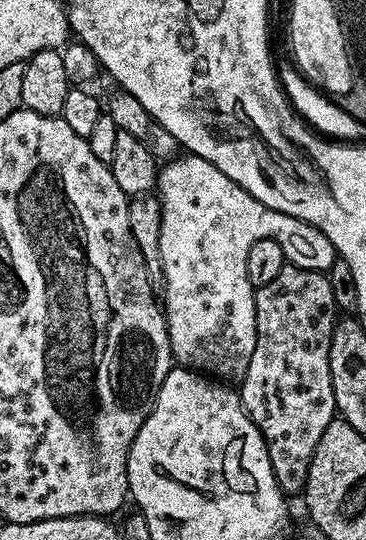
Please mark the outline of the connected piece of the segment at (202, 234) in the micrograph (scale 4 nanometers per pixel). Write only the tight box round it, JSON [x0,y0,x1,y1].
[156,155,336,383]

